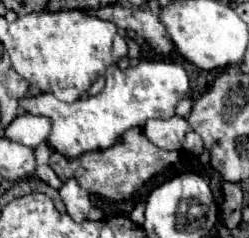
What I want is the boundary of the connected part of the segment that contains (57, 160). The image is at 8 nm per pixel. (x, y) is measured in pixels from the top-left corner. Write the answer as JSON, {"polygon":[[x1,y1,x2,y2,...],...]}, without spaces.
{"polygon":[[129,130,123,136,123,142,99,150,99,152,89,152,79,156,77,160,67,160,63,154,53,152,49,158,49,166,61,180,75,178,81,188,85,188,91,194,99,194,109,202,119,202,131,198,151,176,159,174,165,170,169,164,179,162,179,152,175,150,163,150,147,140,147,136,141,130]]}

